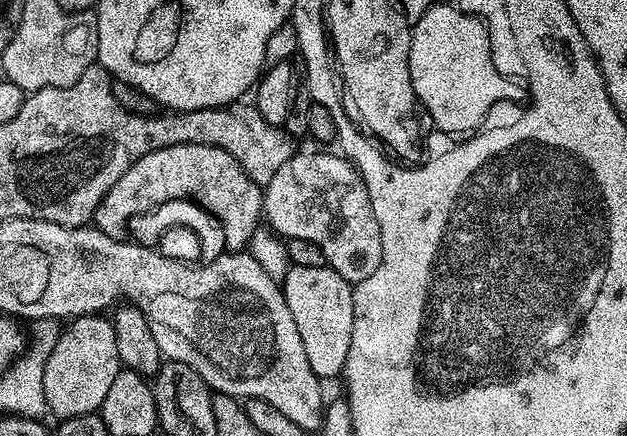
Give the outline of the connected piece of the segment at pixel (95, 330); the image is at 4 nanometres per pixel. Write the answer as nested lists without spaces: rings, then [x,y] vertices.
[[[102,314],[74,316],[60,330],[57,345],[43,366],[43,388],[48,412],[56,420],[98,412],[113,385],[121,364],[117,357],[114,322]]]

